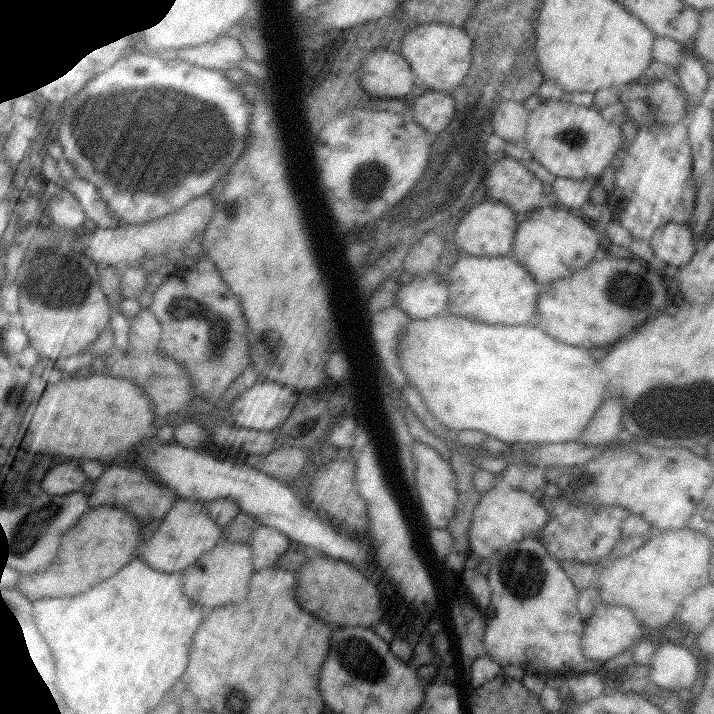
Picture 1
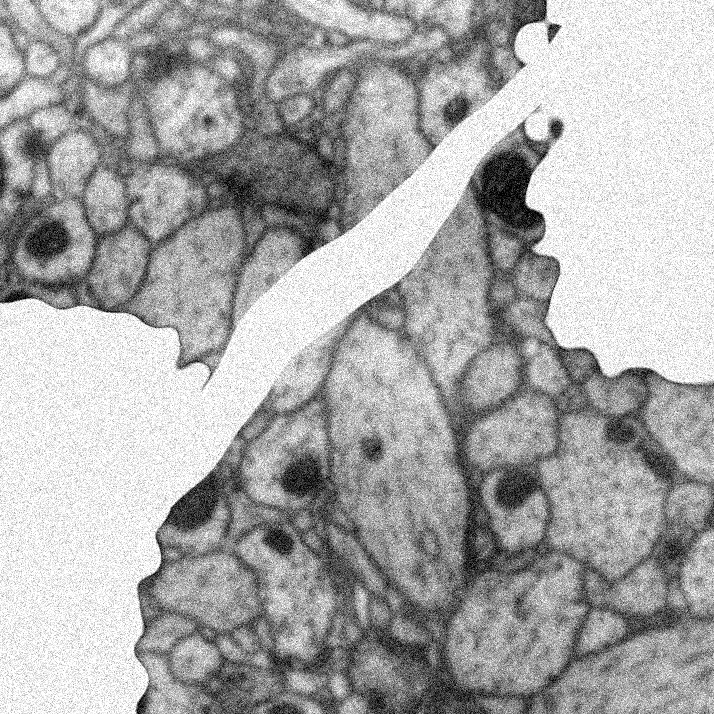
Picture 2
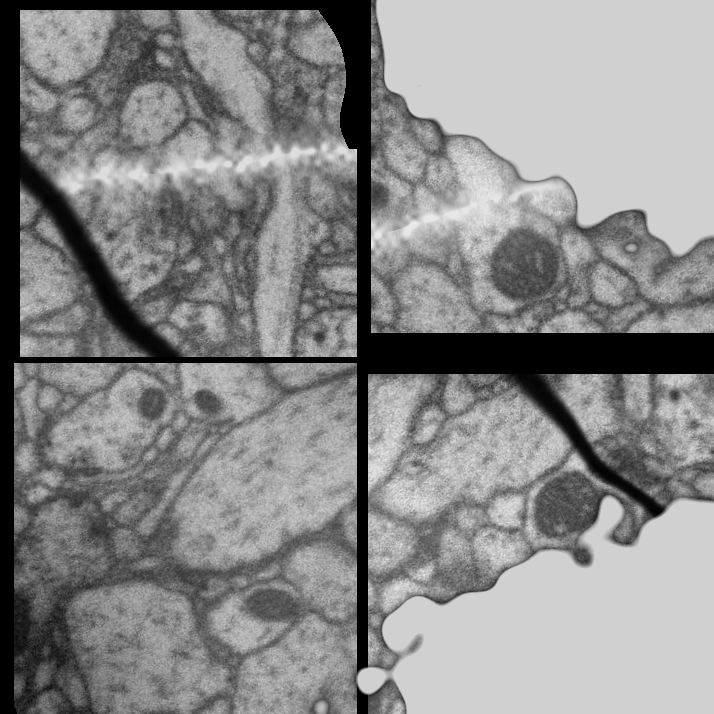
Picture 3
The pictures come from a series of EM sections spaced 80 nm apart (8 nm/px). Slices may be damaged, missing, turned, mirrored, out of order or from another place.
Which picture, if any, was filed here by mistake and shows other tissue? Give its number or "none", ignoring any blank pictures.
none

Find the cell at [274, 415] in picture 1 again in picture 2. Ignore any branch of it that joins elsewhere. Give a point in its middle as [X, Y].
[504, 249]

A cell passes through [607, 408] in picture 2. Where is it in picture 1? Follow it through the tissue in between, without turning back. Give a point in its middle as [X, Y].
[221, 577]

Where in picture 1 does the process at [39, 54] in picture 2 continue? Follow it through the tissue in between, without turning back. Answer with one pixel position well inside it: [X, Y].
[508, 120]

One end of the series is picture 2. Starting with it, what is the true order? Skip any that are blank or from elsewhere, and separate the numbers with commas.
2, 3, 1

